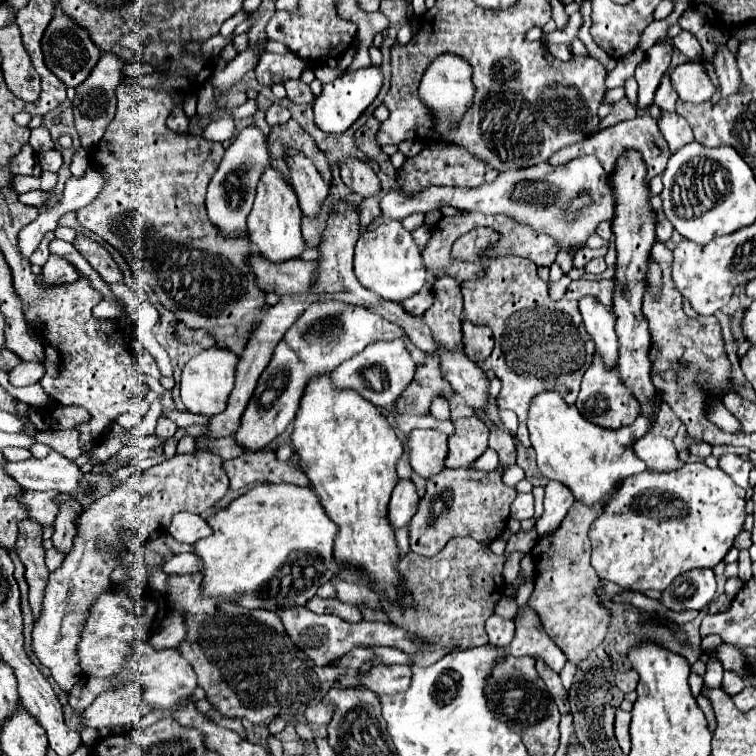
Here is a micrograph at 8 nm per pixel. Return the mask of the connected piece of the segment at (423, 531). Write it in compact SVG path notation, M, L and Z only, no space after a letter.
M502 428L490 432L490 448L500 456L500 466L492 472L476 468L446 468L428 480L426 496L420 500L420 510L410 520L410 550L422 556L438 554L454 536L470 536L482 544L490 544L506 528L510 504L518 494L516 488L504 484L502 474L516 464L516 446L510 434Z

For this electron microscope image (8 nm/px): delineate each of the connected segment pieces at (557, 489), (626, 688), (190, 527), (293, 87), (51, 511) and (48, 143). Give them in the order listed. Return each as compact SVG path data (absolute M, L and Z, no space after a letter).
M548 482L546 498L544 498L544 514L536 522L538 536L546 536L546 534L554 532L560 526L560 522L564 520L572 502L574 502L574 496L570 494L570 490L564 484Z
M634 670L620 672L620 674L616 676L616 684L618 684L618 688L620 688L622 692L632 692L632 690L636 688L636 684L638 684L638 674L636 674Z
M178 512L172 518L172 524L168 528L168 534L176 538L178 542L188 542L194 544L206 536L210 536L212 528L204 522L202 516L198 514L188 514L188 512Z
M286 80L284 88L286 88L286 94L288 94L288 100L294 102L294 104L308 104L308 102L314 100L310 86L304 84L302 80Z
M26 490L20 498L22 504L28 506L28 512L30 512L30 518L40 522L42 526L46 524L54 524L54 518L58 514L58 506L54 502L54 496L58 492L34 492L34 490Z
M44 126L34 128L34 130L32 130L32 136L30 136L30 146L32 146L36 152L52 150L52 148L54 148L54 140L52 140L48 128L44 128Z

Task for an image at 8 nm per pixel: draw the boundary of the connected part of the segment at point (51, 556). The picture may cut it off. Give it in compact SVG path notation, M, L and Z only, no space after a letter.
M50 548L50 550L46 552L46 566L48 566L48 570L54 572L54 570L62 564L64 558L66 558L66 556L64 556L62 552L58 552L56 548Z

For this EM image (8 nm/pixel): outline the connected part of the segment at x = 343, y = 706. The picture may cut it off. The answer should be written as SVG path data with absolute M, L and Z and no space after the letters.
M334 682L328 696L324 696L322 704L334 706L334 714L328 724L330 746L338 744L338 736L342 736L342 720L346 720L346 712L350 712L350 708L358 708L358 704L362 704L362 708L370 708L370 712L374 712L374 716L382 716L382 706L380 706L378 694L370 692L368 688L362 688L362 686L346 688L346 686Z

